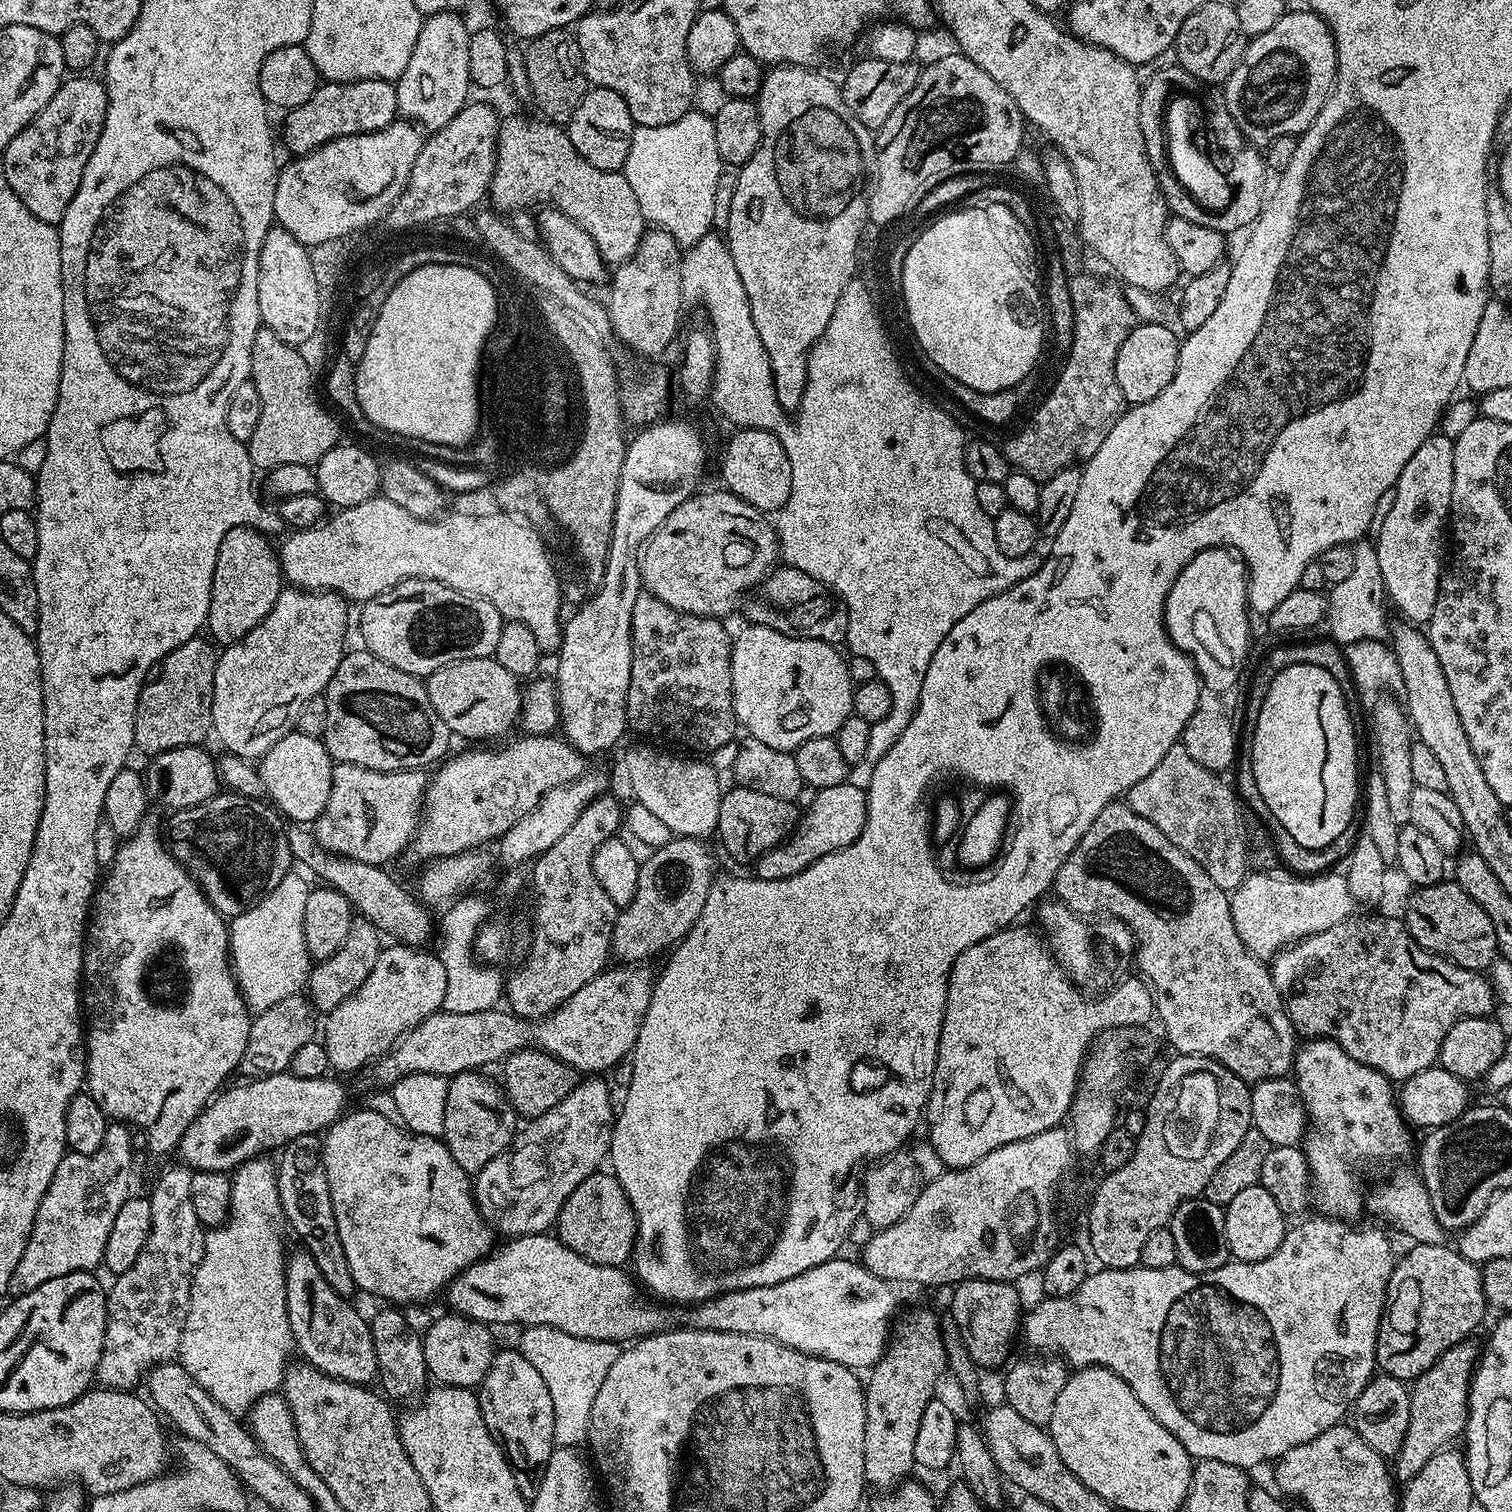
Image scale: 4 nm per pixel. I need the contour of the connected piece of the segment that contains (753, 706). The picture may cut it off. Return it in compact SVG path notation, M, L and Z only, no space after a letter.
M748 624L740 633L735 633L732 641L732 705L736 711L736 718L741 729L748 731L747 735L758 742L766 742L766 746L777 748L783 752L792 752L802 742L810 738L822 738L823 736L835 737L836 732L846 722L846 718L852 715L852 693L854 685L848 673L845 657L840 657L835 647L821 640L807 640L806 638L794 638L786 634L778 634L778 630L770 630L766 626Z

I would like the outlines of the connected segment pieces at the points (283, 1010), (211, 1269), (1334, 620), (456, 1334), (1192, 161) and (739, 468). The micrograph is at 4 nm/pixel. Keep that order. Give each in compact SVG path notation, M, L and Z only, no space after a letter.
M296 993L290 998L284 998L253 1019L246 1053L240 1060L239 1073L243 1073L243 1077L254 1078L285 1072L291 1067L295 1051L315 1039L317 1034L318 1013L307 995Z
M257 1158L255 1160L248 1160L245 1164L240 1165L239 1168L236 1169L234 1175L231 1177L232 1182L232 1203L230 1205L230 1222L225 1222L220 1225L219 1228L211 1229L205 1235L204 1238L204 1256L200 1259L200 1266L198 1271L192 1275L192 1289L190 1290L190 1302L192 1303L191 1306L188 1307L188 1313L186 1314L186 1326L182 1330L182 1342L180 1343L180 1351L178 1353L178 1362L182 1367L185 1368L187 1372L191 1374L193 1378L198 1382L198 1386L202 1386L204 1389L207 1390L210 1395L215 1398L222 1405L223 1408L228 1408L230 1411L237 1413L237 1414L244 1414L247 1413L255 1403L256 1400L262 1398L264 1395L268 1393L275 1393L277 1389L281 1387L284 1383L284 1374L286 1369L289 1367L290 1359L288 1360L288 1355L293 1355L294 1352L294 1345L292 1342L292 1331L290 1330L290 1322L288 1321L288 1311L286 1310L286 1286L284 1285L284 1265L286 1263L286 1251L284 1252L284 1240L280 1237L280 1224L281 1224L281 1210L280 1210L280 1199L278 1198L278 1186L276 1185L276 1174L271 1163L267 1164L266 1159L264 1158Z
M1364 537L1356 540L1352 545L1354 550L1354 571L1344 582L1333 585L1328 592L1328 614L1326 617L1326 628L1329 628L1329 637L1337 644L1345 646L1350 643L1366 640L1385 641L1390 634L1390 624L1386 622L1383 601L1375 599L1374 585L1380 583L1381 566L1378 565L1378 554L1373 539Z
M447 1315L438 1317L422 1336L428 1375L440 1386L475 1389L486 1378L486 1370L490 1370L490 1362L498 1351L492 1341L493 1329L465 1316Z
M1197 95L1176 96L1169 99L1162 114L1164 148L1171 160L1176 180L1183 182L1188 193L1208 210L1224 210L1230 204L1231 193L1226 178L1213 166L1204 131L1205 109Z
M742 428L733 433L724 448L724 457L720 460L723 487L762 513L779 513L786 506L786 498L790 498L792 485L790 458L786 458L782 442L772 432L757 428Z

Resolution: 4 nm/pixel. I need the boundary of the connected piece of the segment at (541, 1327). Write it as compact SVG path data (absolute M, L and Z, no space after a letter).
M545 1324L527 1325L521 1332L519 1351L542 1375L554 1402L554 1440L557 1447L579 1447L588 1437L594 1397L621 1353L615 1341L574 1338Z

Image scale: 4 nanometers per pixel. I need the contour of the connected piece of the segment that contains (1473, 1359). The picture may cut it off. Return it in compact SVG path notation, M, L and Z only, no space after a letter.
M1472 1342L1455 1344L1450 1350L1446 1350L1426 1370L1410 1384L1410 1426L1406 1426L1406 1438L1402 1442L1400 1451L1394 1457L1394 1476L1397 1481L1407 1482L1434 1458L1442 1449L1449 1447L1453 1442L1459 1441L1464 1435L1464 1428L1468 1425L1468 1395L1472 1389L1472 1374L1476 1370L1478 1363L1478 1348Z

